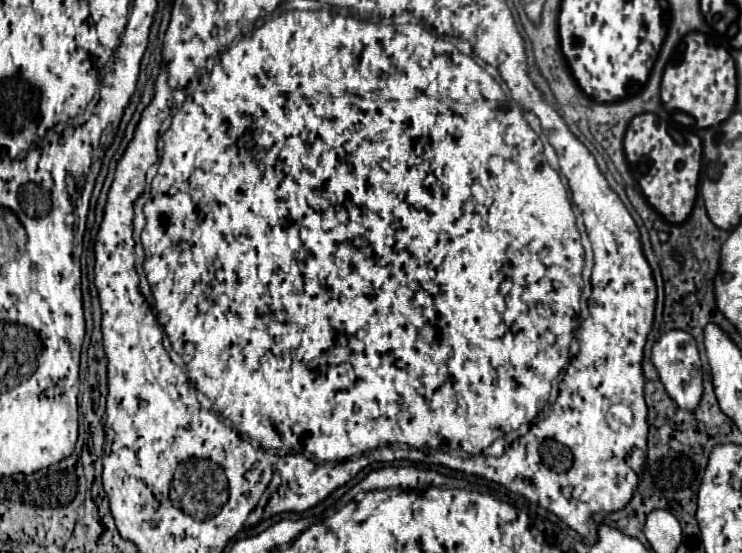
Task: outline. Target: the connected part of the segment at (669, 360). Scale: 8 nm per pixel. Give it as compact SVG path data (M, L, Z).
M669 330L653 344L651 362L657 368L659 378L665 386L667 394L671 396L671 400L679 408L693 412L699 406L701 394L703 394L703 372L701 372L701 360L699 360L699 350L697 350L695 338L685 330Z

